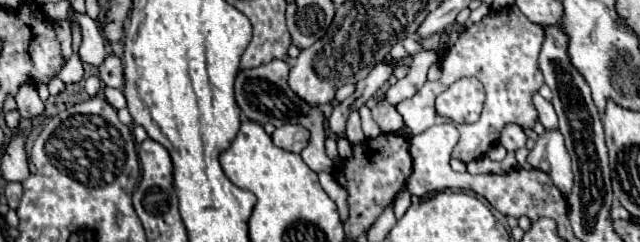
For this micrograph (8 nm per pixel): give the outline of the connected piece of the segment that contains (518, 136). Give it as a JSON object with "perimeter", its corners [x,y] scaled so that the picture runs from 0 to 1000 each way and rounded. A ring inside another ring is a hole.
{"perimeter":[[[795,508],[792,525],[786,525],[783,566],[780,566],[780,591],[783,591],[792,624],[805,624],[805,616],[817,607],[820,583],[823,583],[823,566],[820,566],[817,533],[814,533],[811,517],[802,517],[802,508]]]}

